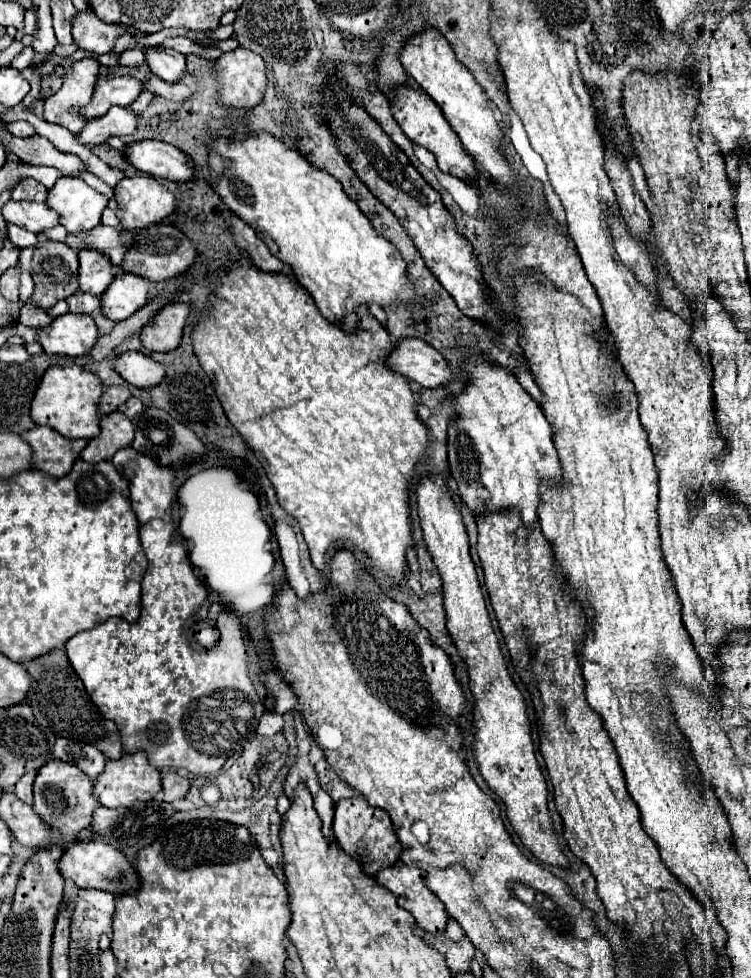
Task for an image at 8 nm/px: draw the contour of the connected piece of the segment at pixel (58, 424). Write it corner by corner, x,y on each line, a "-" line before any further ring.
72,365
72,367
48,367
30,405
30,417
36,425
48,425
68,439
92,439
100,431
100,411
98,401
104,385
90,371

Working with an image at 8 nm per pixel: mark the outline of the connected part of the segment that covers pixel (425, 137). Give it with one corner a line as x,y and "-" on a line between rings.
400,85
400,89
398,87
394,89
394,95
390,99
390,109
392,109
392,115
394,115
396,123
400,123
402,131
406,133
406,137
412,143
422,145
422,147
426,147
428,151
432,151
436,155
440,171
456,175
456,177
460,177
464,181
466,179
468,181
476,179
478,171
476,171
474,161
462,149
462,143
460,143
458,135
452,131
452,127
448,125
448,121
444,119
442,111
440,111
440,107
428,97
428,93
424,93
420,89
414,89
414,87
408,87
408,85

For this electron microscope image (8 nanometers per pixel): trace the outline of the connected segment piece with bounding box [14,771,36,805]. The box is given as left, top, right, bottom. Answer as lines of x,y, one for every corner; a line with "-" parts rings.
36,771
26,773
26,775
16,783
16,787
14,787
16,797
18,797
20,801
24,801
26,805
32,805
32,781
34,781
34,777
36,777

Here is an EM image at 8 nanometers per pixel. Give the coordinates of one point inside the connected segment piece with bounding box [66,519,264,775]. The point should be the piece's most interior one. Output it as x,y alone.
165,680

